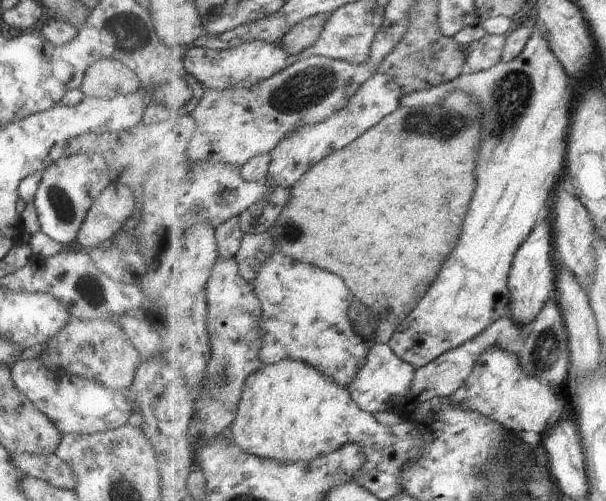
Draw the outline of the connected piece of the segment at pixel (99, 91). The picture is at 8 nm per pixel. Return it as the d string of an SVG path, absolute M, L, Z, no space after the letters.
M102 58L85 69L78 88L84 96L111 98L137 90L139 81L137 75L117 59Z

